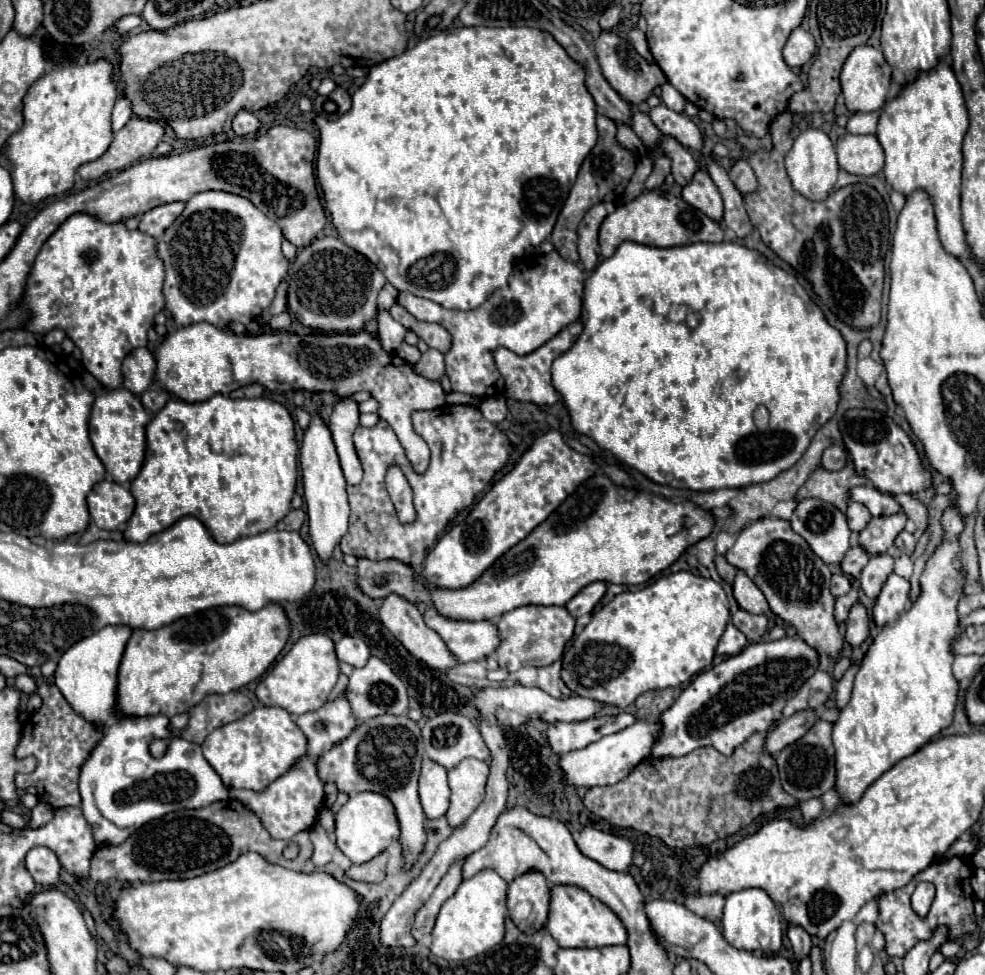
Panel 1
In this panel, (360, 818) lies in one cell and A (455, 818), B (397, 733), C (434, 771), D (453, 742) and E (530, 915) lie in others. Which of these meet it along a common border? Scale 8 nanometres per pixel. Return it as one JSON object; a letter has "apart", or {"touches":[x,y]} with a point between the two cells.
{"A":"apart","B":{"touches":[388,801]},"C":"apart","D":"apart","E":"apart"}

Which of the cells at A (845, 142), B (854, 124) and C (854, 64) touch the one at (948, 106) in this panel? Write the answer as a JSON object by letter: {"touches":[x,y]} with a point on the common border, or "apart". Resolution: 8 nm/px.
{"A":{"touches":[882,151]},"B":{"touches":[877,123]},"C":{"touches":[885,101]}}

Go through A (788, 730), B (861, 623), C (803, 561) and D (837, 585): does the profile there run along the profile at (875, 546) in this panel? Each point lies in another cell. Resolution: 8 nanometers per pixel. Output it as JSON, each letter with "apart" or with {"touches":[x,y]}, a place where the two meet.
{"A":"apart","B":"apart","C":"apart","D":"apart"}

